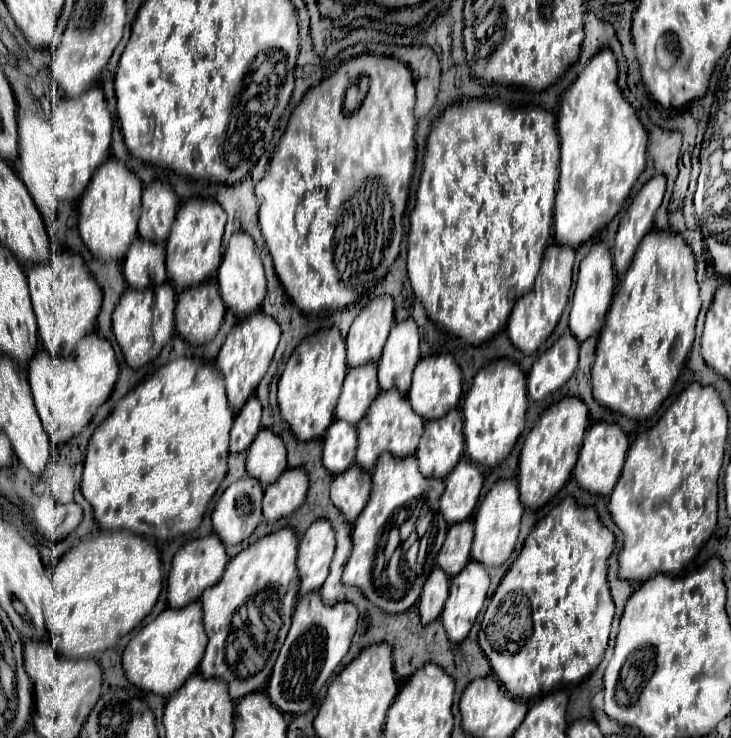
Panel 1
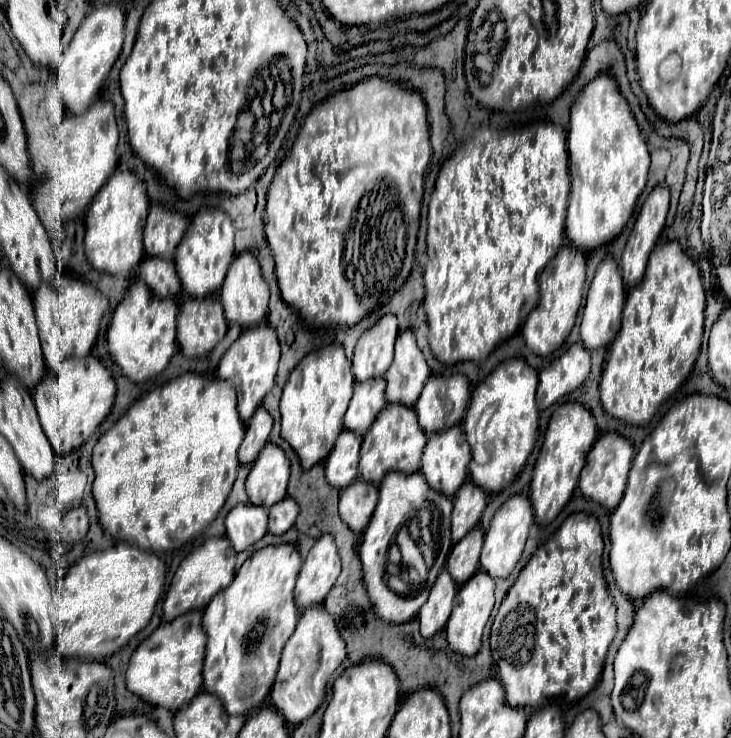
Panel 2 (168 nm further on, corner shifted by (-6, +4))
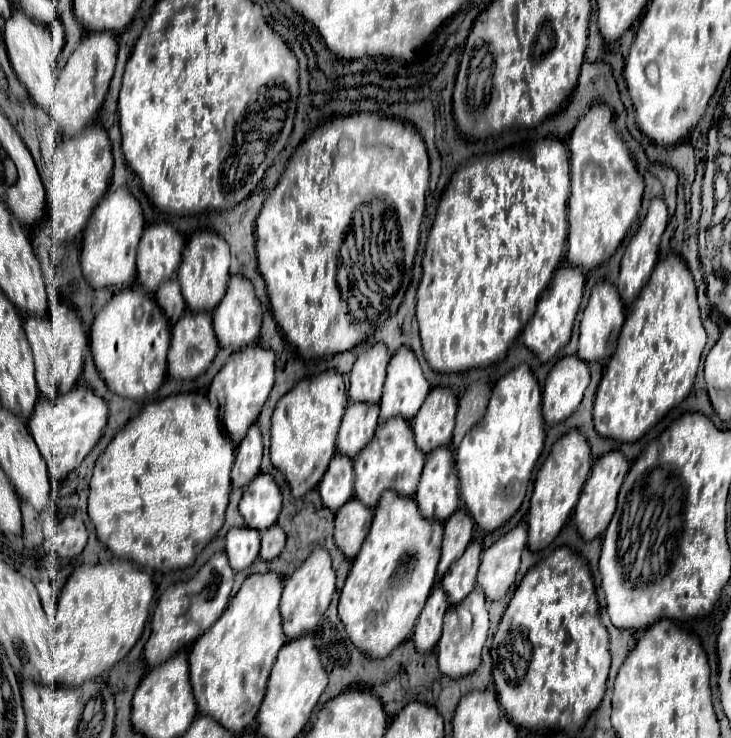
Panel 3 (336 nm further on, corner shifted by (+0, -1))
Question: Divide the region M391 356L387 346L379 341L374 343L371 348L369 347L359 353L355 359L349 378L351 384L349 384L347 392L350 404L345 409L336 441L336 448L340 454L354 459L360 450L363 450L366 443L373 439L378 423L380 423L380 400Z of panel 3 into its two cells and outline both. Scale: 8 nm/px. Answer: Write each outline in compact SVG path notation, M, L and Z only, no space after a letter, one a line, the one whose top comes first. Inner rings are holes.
M381 341L359 353L350 372L350 401L380 403L391 356Z
M350 401L345 409L336 441L340 454L356 458L375 435L380 423L380 403Z

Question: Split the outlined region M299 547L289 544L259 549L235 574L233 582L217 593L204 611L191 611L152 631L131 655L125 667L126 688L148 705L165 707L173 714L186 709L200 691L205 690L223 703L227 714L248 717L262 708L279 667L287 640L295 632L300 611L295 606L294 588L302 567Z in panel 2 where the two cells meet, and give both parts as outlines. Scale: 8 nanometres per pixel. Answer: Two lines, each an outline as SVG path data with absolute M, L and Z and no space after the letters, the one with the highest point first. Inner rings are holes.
M289 544L270 545L259 549L235 574L233 582L217 593L202 612L205 636L203 687L223 703L227 714L248 717L262 708L269 699L270 689L279 667L287 640L295 632L300 611L295 606L294 588L302 567L299 547Z
M191 611L177 617L170 623L162 623L134 650L128 666L124 669L126 688L132 695L141 698L148 705L165 707L165 709L169 709L173 714L176 714L180 709L186 709L187 705L191 704L191 700L194 700L194 697L204 690L201 672L205 646L202 618L202 611Z

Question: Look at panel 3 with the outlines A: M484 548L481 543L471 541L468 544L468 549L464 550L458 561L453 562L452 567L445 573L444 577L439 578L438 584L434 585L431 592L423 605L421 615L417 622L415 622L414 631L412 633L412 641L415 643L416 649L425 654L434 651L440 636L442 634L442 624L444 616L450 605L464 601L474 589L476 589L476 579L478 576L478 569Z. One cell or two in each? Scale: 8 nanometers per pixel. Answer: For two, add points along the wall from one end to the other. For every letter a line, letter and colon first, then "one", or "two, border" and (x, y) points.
A: two, border (438, 584), (441, 586), (450, 604)

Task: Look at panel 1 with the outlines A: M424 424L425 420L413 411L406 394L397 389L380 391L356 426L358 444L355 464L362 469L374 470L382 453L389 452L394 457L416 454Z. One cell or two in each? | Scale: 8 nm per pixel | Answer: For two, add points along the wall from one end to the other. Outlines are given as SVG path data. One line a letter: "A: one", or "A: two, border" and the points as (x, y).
A: one

